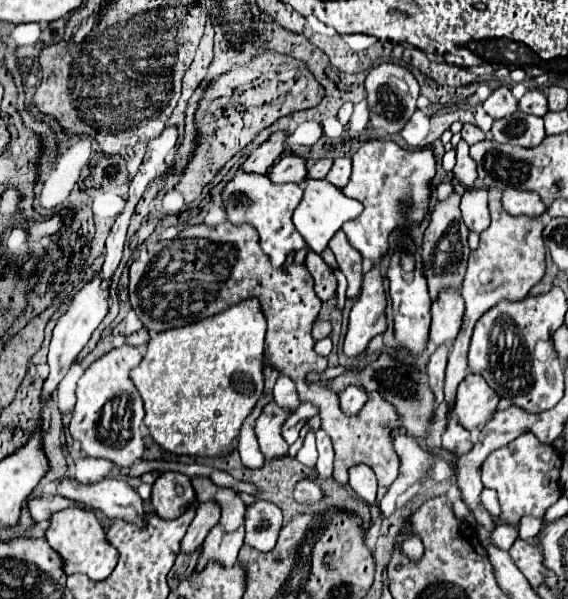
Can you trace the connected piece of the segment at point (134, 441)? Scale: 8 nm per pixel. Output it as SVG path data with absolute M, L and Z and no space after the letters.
M134 346L114 348L88 366L76 388L76 408L70 422L70 434L80 440L82 450L92 458L108 458L120 468L130 468L142 458L144 444L140 424L144 418L142 398L128 372L142 362L144 354Z

